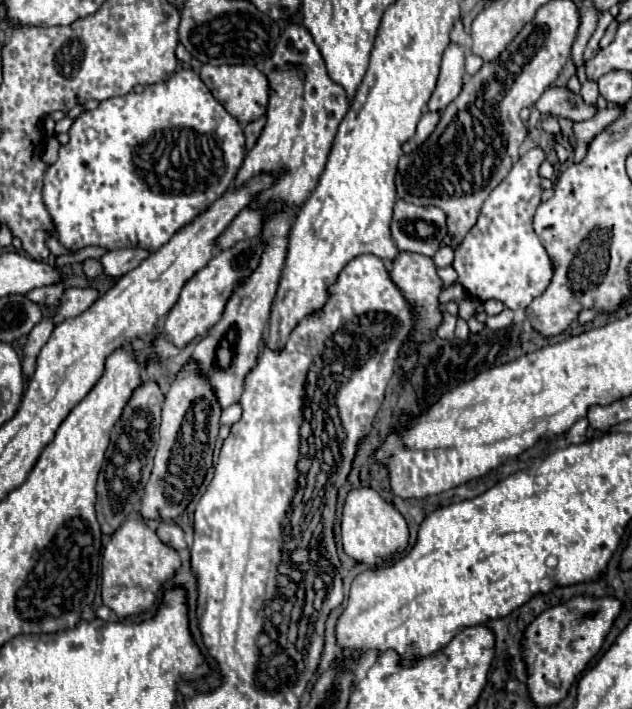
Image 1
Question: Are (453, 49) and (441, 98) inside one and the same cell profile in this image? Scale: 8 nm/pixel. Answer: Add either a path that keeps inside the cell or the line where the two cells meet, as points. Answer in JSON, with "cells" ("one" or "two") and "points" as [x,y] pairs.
{"cells":"one","points":[[453,75]]}

